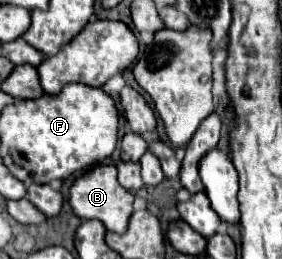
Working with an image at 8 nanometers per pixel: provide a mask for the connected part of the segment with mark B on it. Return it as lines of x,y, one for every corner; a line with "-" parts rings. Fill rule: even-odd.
94,165
92,169
84,171
70,187
70,205
80,219
98,219
106,225
108,231
124,233
128,229
128,219
132,215
134,195
118,183
116,175
116,165

